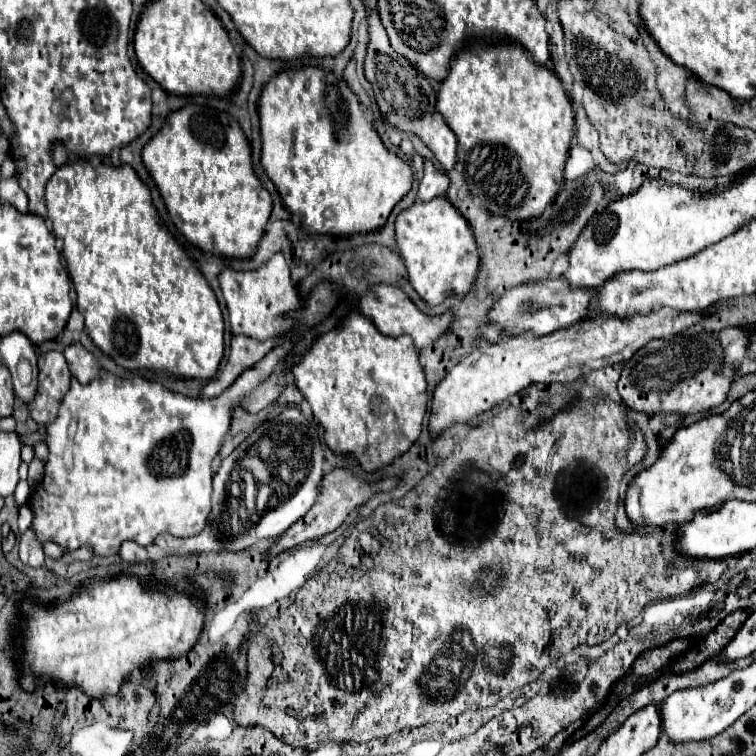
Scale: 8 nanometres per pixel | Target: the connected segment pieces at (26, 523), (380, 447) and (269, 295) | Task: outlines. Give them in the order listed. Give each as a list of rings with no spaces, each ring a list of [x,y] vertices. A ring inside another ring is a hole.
[[[27,504],[23,505],[19,509],[19,515],[18,515],[18,529],[21,534],[25,532],[26,529],[31,527],[33,515],[32,512],[28,512],[25,514],[25,510],[31,510]]]
[[[353,310],[337,326],[320,335],[300,363],[292,367],[294,381],[310,403],[314,419],[324,429],[326,445],[340,455],[352,455],[368,473],[392,463],[418,439],[426,413],[426,379],[418,363],[412,337],[386,337],[374,329],[372,321]]]
[[[276,253],[266,265],[256,271],[222,271],[220,273],[220,287],[226,299],[230,329],[234,335],[246,335],[254,339],[268,339],[284,333],[288,323],[284,321],[286,313],[296,313],[302,307],[302,299],[298,289],[292,283],[290,267],[282,253]]]

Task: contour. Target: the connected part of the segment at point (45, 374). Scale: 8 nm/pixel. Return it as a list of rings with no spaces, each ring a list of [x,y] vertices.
[[[46,351],[38,357],[38,387],[36,399],[30,401],[30,417],[36,423],[52,421],[56,415],[56,407],[68,391],[70,385],[70,369],[60,351]]]

